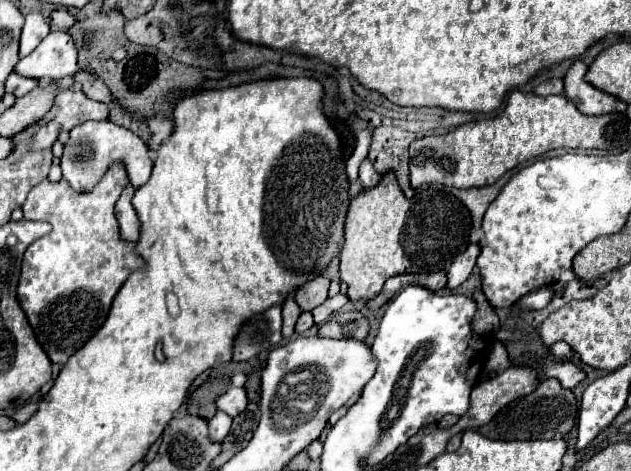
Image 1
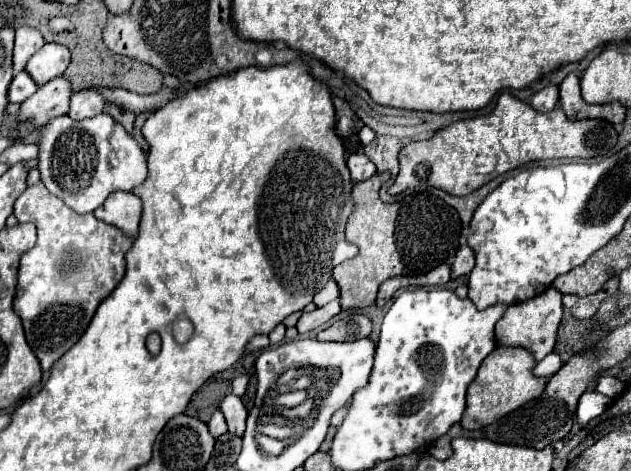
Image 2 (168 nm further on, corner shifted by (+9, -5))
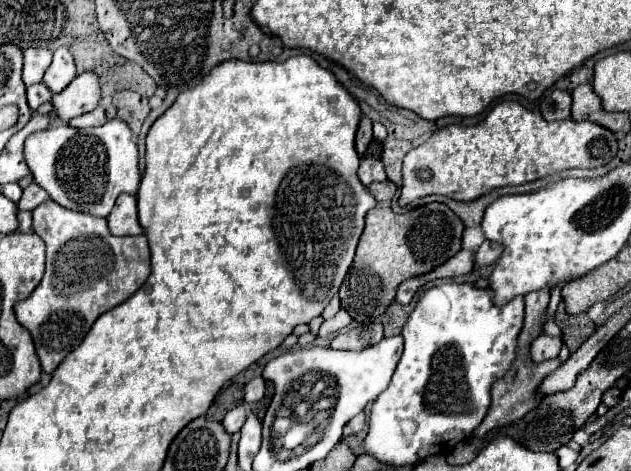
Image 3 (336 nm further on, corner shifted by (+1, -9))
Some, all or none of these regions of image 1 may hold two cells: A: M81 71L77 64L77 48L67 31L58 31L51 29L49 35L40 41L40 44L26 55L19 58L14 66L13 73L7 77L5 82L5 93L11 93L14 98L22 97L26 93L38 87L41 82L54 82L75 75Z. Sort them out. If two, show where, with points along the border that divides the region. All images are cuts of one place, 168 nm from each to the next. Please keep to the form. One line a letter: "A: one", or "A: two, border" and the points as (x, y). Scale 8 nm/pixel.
A: two, border (13, 72), (21, 76), (36, 78), (40, 82)

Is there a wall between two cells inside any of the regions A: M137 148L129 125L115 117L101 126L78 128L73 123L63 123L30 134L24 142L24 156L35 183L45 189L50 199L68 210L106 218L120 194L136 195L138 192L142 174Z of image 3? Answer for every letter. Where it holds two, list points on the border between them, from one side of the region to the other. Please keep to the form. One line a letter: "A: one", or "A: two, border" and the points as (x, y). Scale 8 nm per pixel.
A: one

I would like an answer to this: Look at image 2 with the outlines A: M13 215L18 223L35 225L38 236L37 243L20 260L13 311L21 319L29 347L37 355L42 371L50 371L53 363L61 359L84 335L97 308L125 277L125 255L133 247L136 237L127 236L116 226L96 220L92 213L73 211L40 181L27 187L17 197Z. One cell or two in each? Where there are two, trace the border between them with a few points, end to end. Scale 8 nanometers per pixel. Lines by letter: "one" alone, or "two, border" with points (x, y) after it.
A: one

